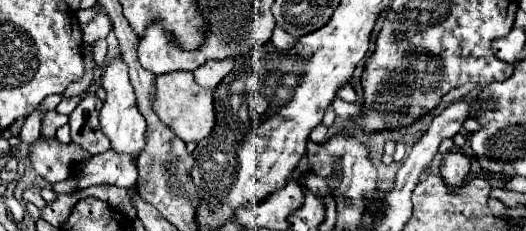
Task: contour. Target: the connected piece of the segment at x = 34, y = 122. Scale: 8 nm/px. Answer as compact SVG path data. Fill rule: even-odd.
M56 94L56 96L48 96L48 98L34 110L34 114L26 118L26 122L24 122L22 130L20 130L20 140L22 140L22 144L32 146L32 144L40 138L40 126L42 126L44 114L50 112L50 108L56 108L60 100L62 100L62 96L58 96L58 94Z

